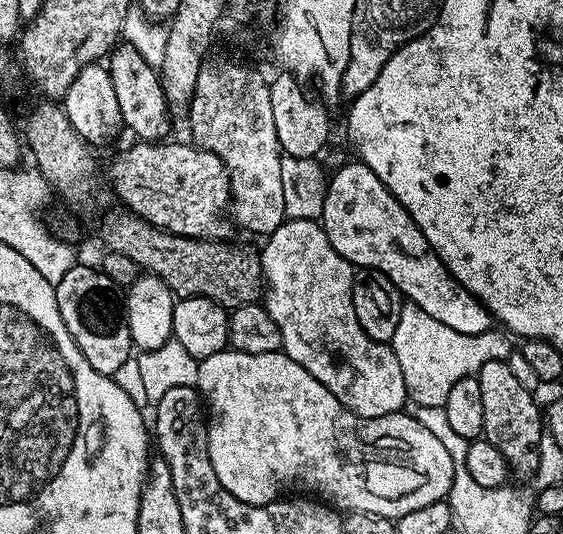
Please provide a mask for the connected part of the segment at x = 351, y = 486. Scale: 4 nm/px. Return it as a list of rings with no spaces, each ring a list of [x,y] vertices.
[[[225,350],[210,354],[199,365],[195,387],[206,405],[206,455],[214,466],[214,474],[218,474],[218,482],[242,502],[268,504],[291,493],[288,491],[293,484],[304,491],[301,493],[311,494],[340,510],[399,518],[444,500],[451,490],[454,462],[430,430],[404,412],[378,418],[354,414],[283,351],[246,354]]]

